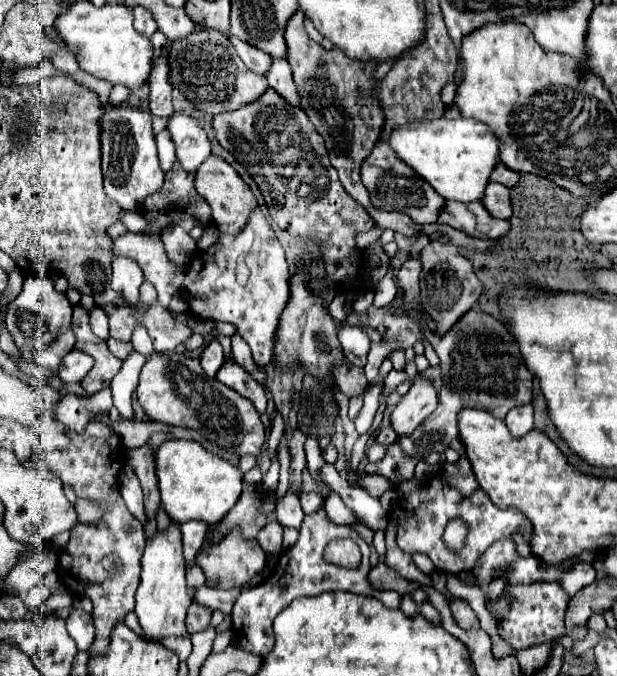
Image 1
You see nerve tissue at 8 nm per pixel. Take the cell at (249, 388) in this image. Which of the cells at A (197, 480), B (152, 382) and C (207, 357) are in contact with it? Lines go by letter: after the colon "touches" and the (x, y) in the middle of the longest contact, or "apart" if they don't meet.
A: apart
B: touches (239, 393)
C: touches (218, 369)

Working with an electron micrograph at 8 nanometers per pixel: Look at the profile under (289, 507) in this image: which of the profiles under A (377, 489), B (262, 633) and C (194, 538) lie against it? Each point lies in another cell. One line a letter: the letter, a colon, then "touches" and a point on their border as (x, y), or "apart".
A: apart
B: touches (302, 521)
C: apart

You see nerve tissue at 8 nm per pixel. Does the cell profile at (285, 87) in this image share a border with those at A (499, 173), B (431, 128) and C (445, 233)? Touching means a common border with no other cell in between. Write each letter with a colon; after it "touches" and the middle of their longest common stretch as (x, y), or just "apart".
A: apart
B: apart
C: touches (293, 80)

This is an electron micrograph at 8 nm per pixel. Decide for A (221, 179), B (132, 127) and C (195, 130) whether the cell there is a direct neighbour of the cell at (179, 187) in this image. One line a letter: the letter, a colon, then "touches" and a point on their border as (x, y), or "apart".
A: touches (202, 196)
B: touches (153, 193)
C: touches (184, 168)

